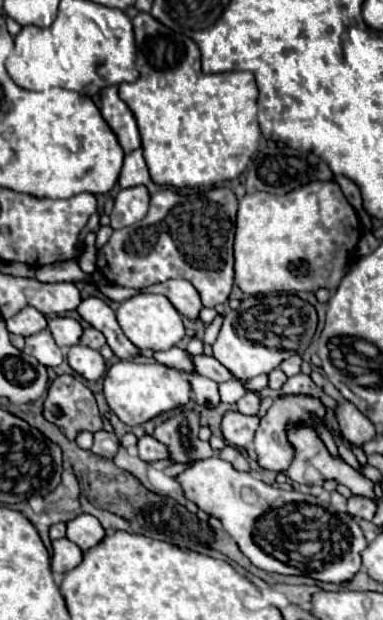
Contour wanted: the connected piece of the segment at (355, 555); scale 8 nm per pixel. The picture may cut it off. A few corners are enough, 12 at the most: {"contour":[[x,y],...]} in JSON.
{"contour":[[221,456],[177,478],[265,572],[343,584],[353,518]]}

